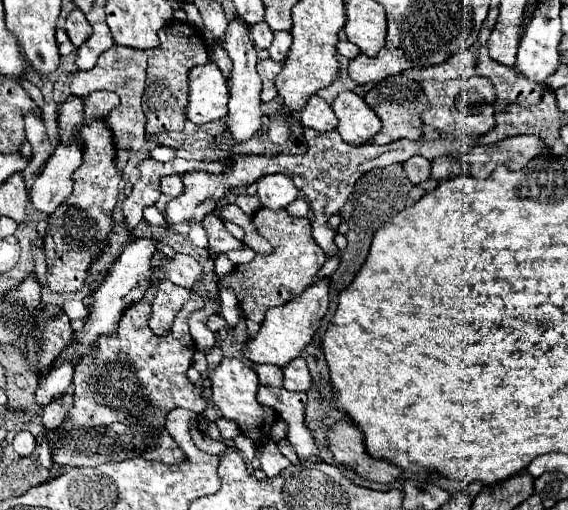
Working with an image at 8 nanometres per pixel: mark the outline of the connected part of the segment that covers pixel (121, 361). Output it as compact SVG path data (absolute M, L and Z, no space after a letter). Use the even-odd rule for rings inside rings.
M177 253L175 257L163 257L159 265L153 269L151 285L141 301L135 305L129 305L123 311L123 317L119 321L119 329L111 333L111 337L99 337L99 345L83 357L75 365L73 385L75 385L75 407L71 409L67 421L63 423L63 431L71 431L75 427L91 427L91 425L111 425L115 421L131 425L141 423L147 427L163 429L165 417L171 409L183 407L195 413L205 411L205 401L201 397L201 391L187 379L187 369L191 367L191 357L195 353L193 337L189 335L187 319L193 311L204 307L201 297L193 291L195 281L203 273L203 267L191 257ZM169 279L175 285L187 287L191 291L191 297L182 309L177 313L173 327L169 335L157 337L149 325L149 309L151 301L155 297L157 283Z

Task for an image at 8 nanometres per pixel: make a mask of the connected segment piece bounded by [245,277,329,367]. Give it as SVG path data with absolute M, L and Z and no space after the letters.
M323 277L313 281L301 295L291 297L291 301L287 301L285 305L279 305L267 311L259 335L251 339L245 347L247 359L251 359L253 363L271 363L277 367L285 367L289 361L299 357L301 351L311 343L319 327L319 321L327 313L327 307L329 307L327 295L329 295L329 279Z

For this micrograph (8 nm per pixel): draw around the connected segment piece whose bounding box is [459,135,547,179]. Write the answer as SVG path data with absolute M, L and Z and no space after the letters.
M515 135L495 145L477 145L459 159L465 163L473 177L487 179L497 165L507 165L511 171L519 171L533 157L539 157L545 151L547 151L545 145L537 137Z

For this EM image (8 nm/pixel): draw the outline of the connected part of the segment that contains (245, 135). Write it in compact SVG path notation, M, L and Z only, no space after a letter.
M235 17L229 21L229 27L225 31L225 43L223 49L227 51L227 55L233 61L233 73L231 73L231 85L229 85L229 113L227 113L227 125L229 131L233 133L233 139L237 143L251 139L259 127L261 127L261 77L257 73L257 53L255 53L255 45L249 37L249 29L251 25L245 25L245 21L241 17Z

